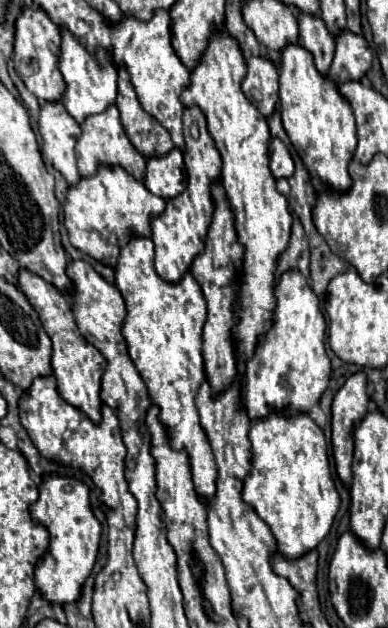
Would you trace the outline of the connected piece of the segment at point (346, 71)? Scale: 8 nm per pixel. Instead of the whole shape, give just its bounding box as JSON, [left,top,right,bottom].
[328,30,372,84]

